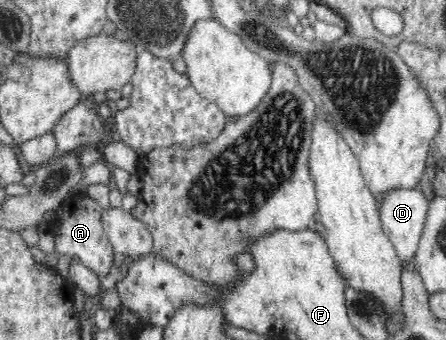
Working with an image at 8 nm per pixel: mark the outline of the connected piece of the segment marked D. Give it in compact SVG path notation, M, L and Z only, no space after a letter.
M395 187L379 195L378 210L382 229L394 245L401 263L407 263L414 257L421 235L423 235L429 202L422 189L419 188Z

